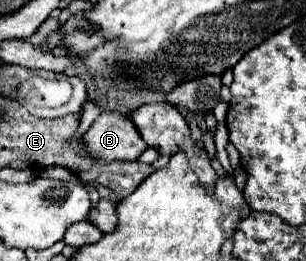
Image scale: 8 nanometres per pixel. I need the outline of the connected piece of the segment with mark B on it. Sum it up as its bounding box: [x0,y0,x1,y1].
[81,111,145,161]

